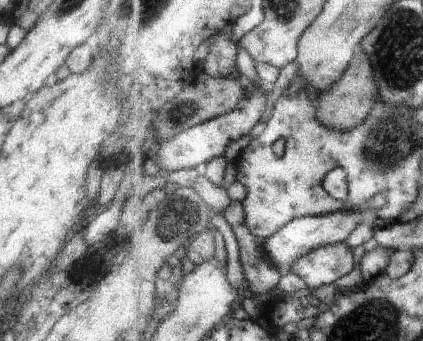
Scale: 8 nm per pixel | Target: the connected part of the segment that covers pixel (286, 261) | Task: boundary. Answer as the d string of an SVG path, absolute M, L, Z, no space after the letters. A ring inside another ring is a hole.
M358 210L348 212L337 212L337 214L327 214L323 216L304 216L293 220L291 224L287 224L283 230L269 236L264 240L265 248L267 248L267 256L271 258L271 262L275 266L279 266L284 273L293 271L300 258L313 252L315 248L321 246L329 246L329 244L341 244L357 230L359 223L363 221L365 215Z

